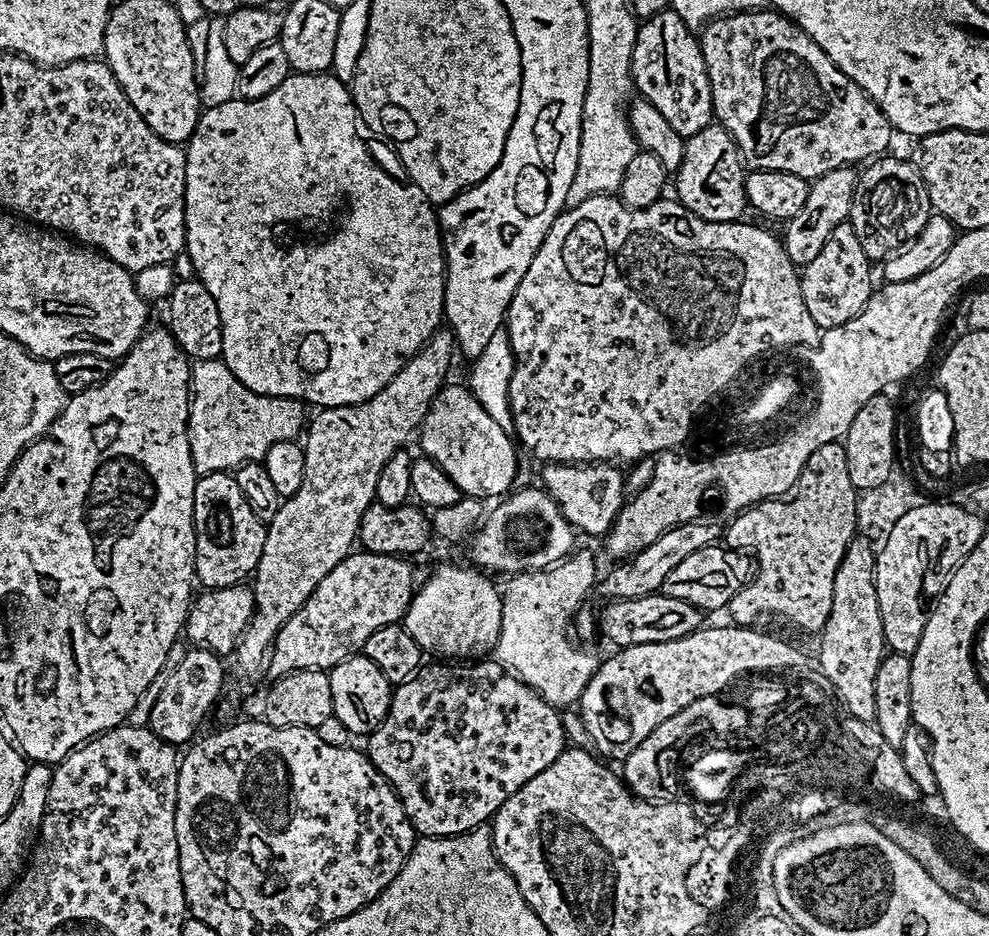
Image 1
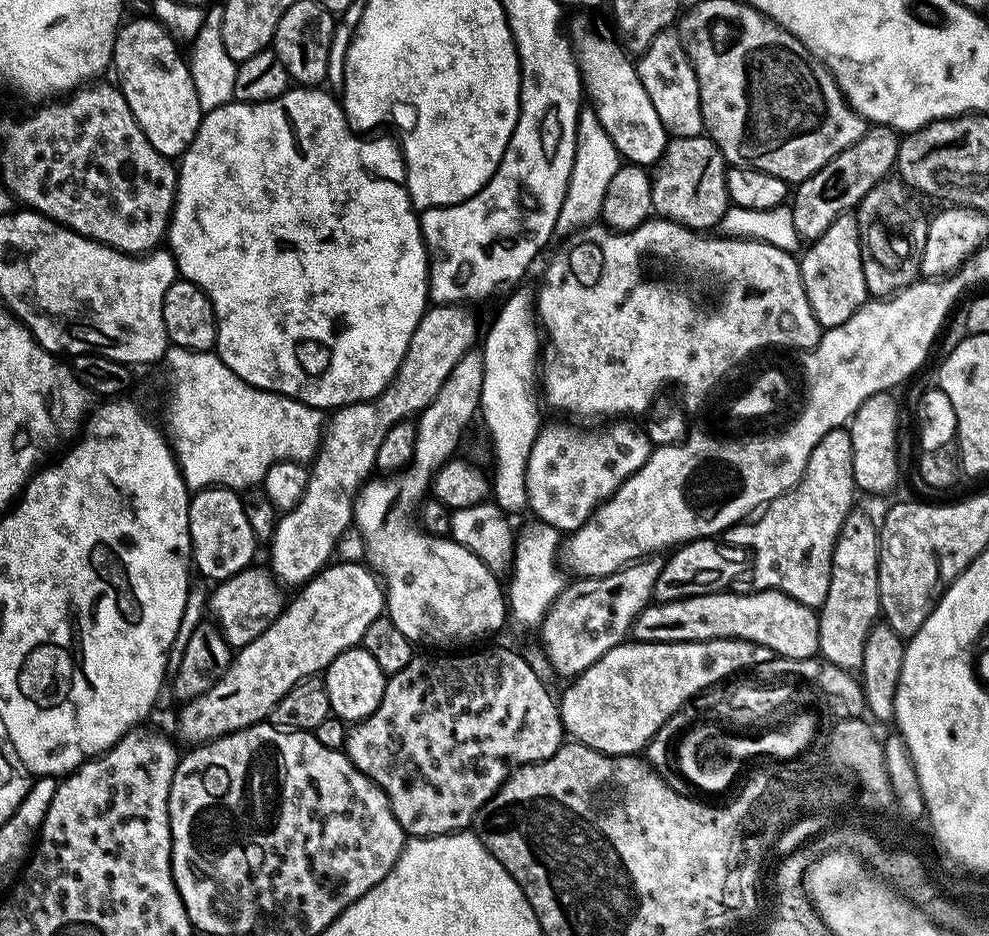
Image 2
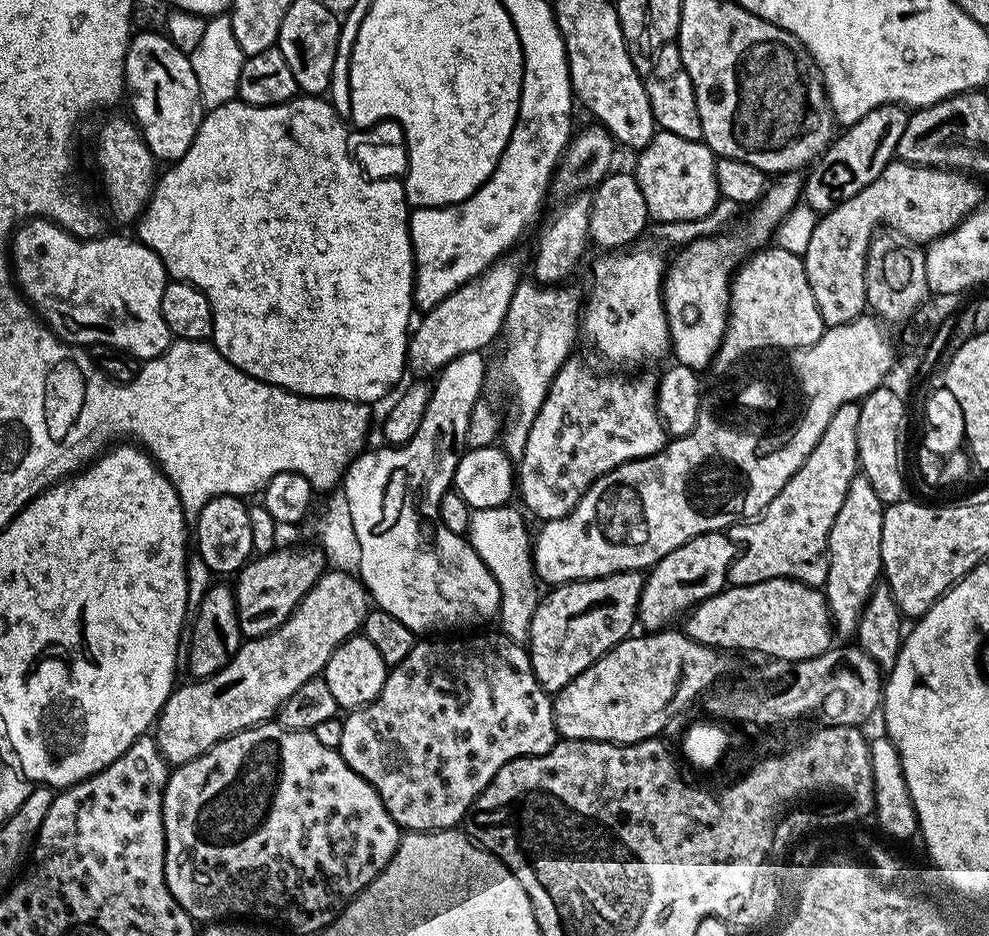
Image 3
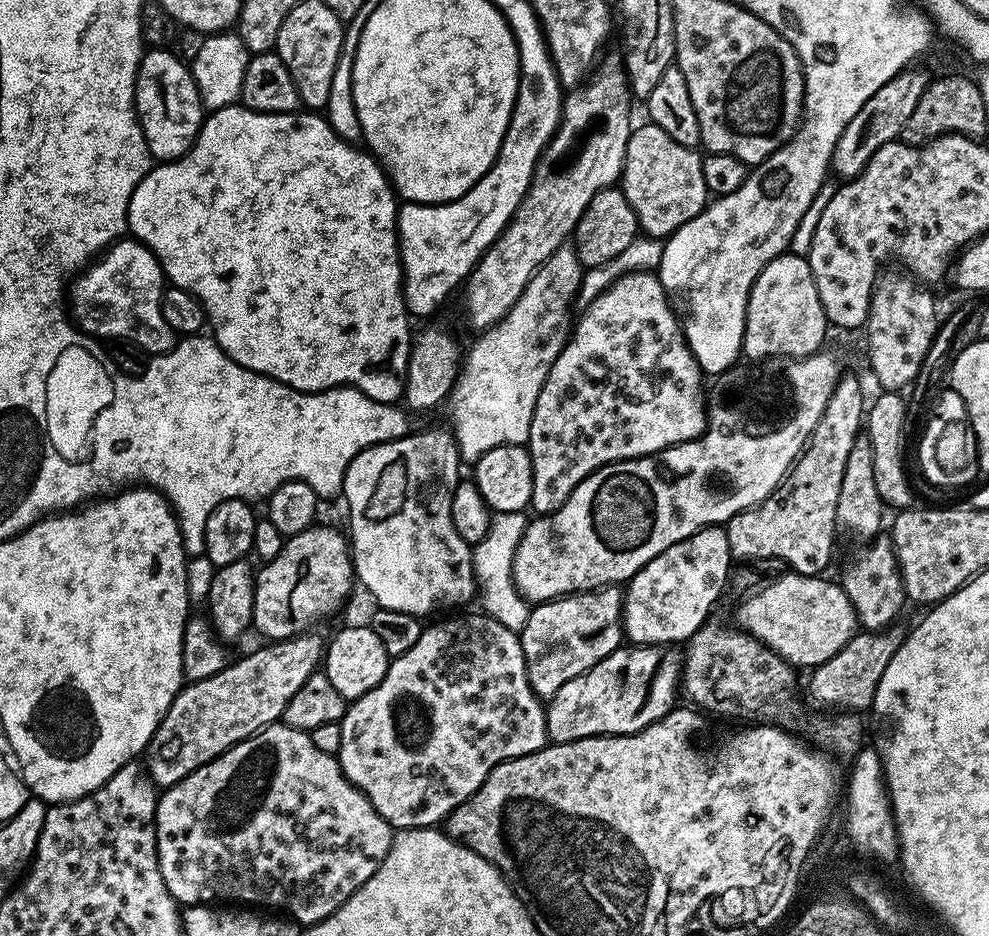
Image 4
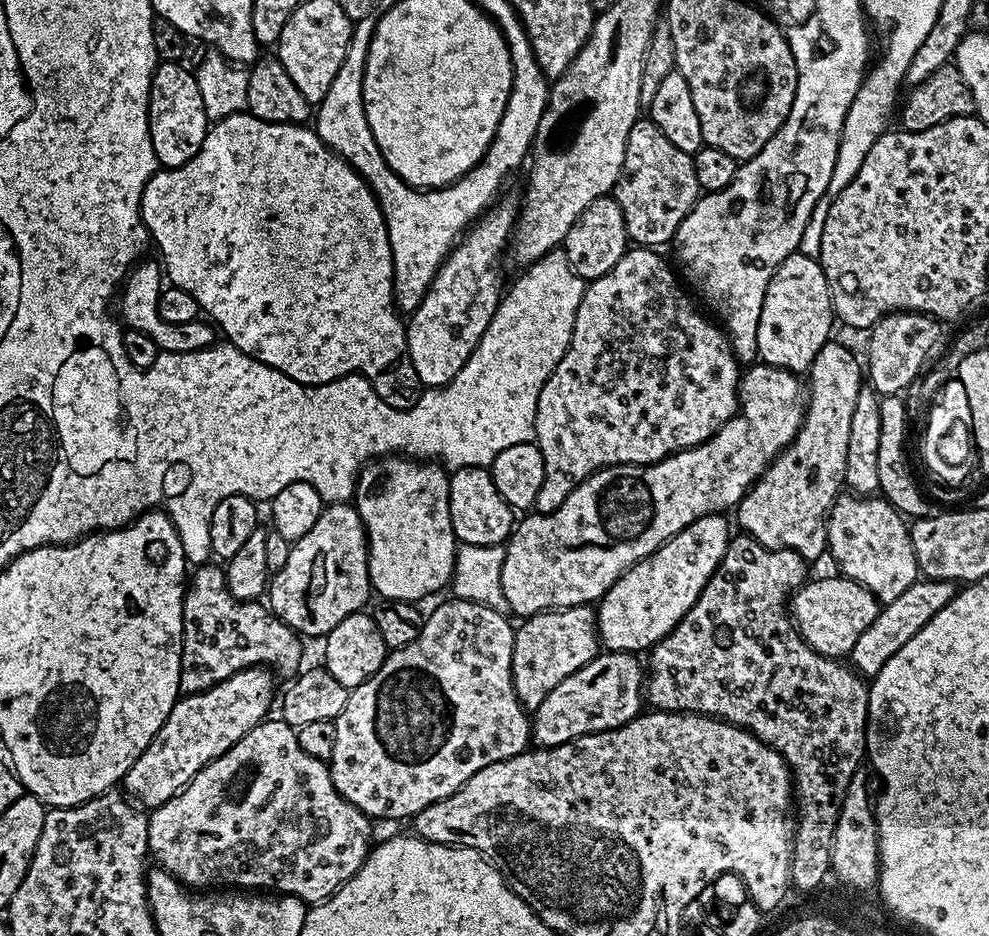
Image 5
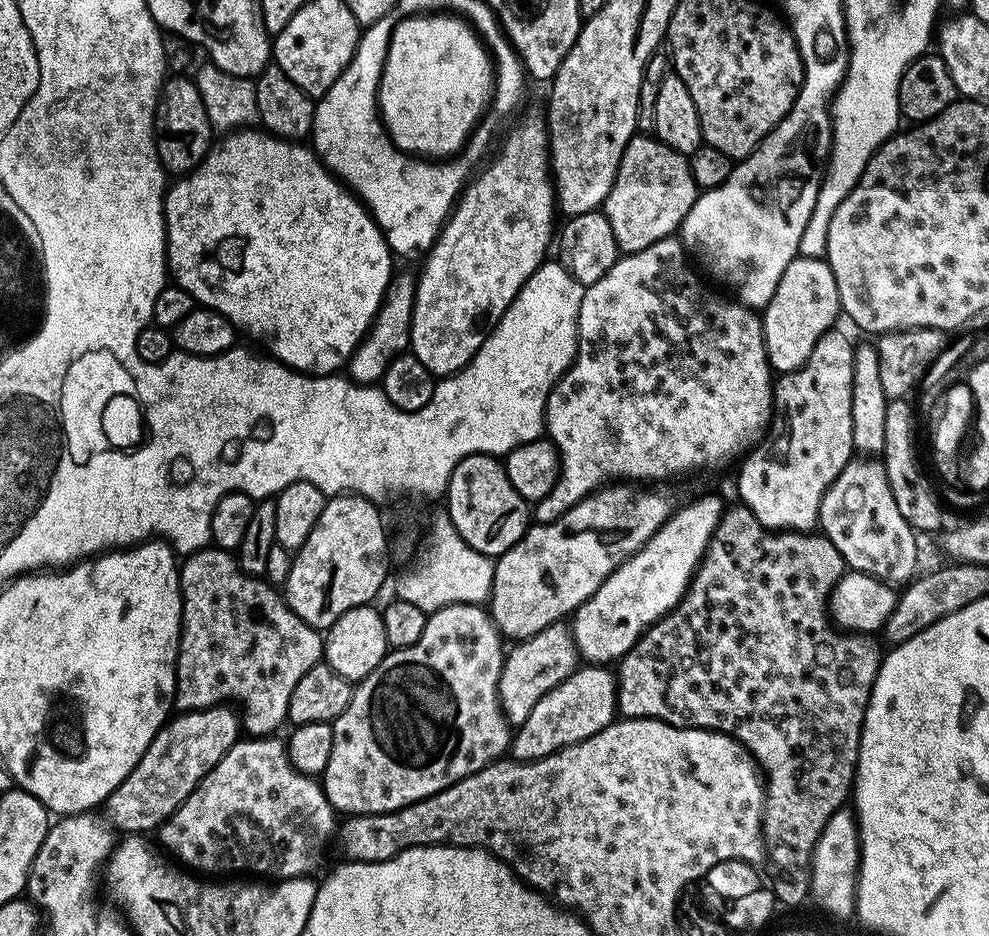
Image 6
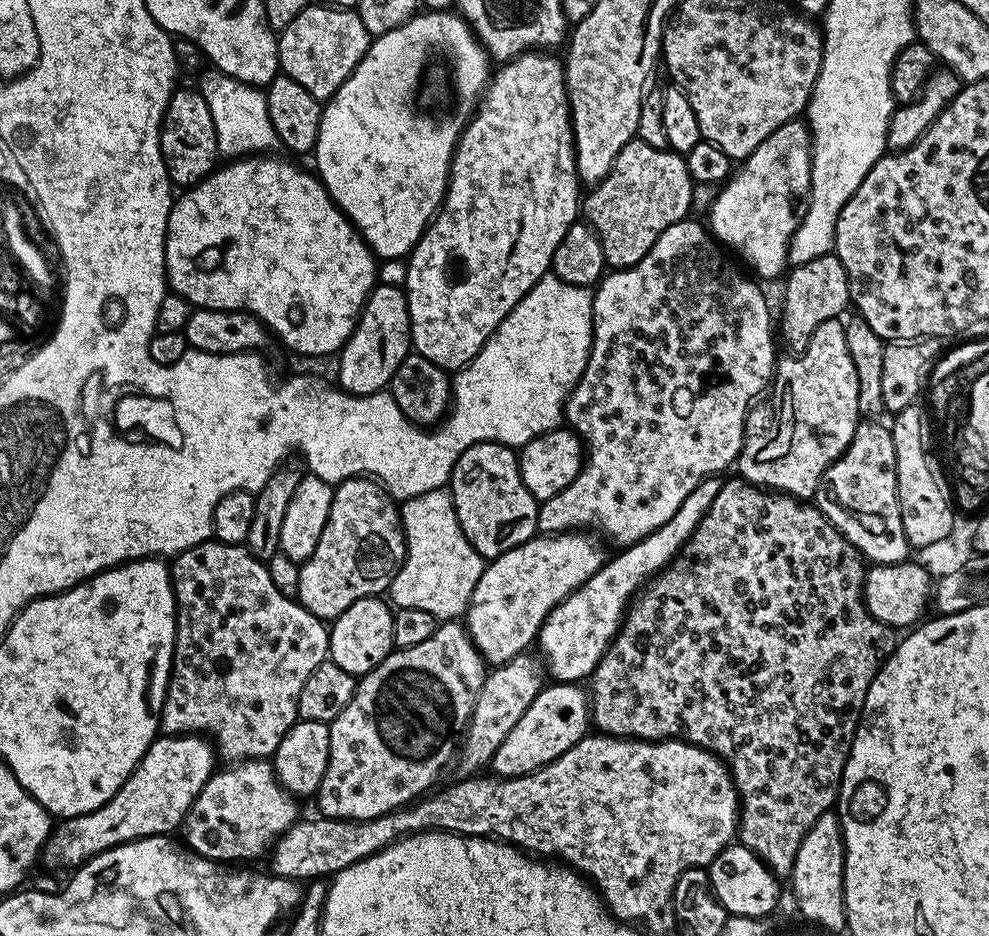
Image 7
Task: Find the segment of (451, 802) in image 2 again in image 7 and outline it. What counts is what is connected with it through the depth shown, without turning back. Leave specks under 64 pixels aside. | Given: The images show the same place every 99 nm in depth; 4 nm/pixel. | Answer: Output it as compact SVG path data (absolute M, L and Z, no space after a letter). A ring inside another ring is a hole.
M453 619L443 621L437 626L434 634L430 634L430 638L426 638L426 642L409 648L396 648L377 668L370 670L365 676L359 677L354 698L350 698L346 710L342 710L342 714L338 714L338 718L332 721L330 725L330 758L318 793L318 801L320 800L319 815L329 820L369 820L370 818L378 818L382 814L393 812L395 808L403 808L413 803L417 798L423 797L425 793L433 789L436 786L434 785L436 779L443 774L444 767L448 763L449 767L457 759L464 730L468 727L468 719L476 701L474 689L482 686L485 675L486 661L474 646L472 639L468 637L467 627L459 619ZM464 680L472 680L472 685L468 685Z

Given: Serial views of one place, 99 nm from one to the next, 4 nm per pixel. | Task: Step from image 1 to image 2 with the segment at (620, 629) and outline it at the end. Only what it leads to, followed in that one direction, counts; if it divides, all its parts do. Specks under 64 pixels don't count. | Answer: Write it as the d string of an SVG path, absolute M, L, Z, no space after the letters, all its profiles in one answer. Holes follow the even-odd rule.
M733 590L698 594L681 600L661 600L647 604L634 618L630 636L642 644L677 644L703 640L749 640L766 646L784 660L813 659L818 648L819 615L778 591L747 590L739 596Z

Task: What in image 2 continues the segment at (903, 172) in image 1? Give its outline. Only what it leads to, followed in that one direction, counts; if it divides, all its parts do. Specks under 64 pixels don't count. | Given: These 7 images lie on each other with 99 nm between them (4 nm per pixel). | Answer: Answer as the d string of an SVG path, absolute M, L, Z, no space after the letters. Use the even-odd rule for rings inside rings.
M885 178L874 185L855 209L856 225L860 227L862 274L869 297L892 296L906 285L915 284L920 276L920 259L926 246L929 217L924 216L915 198L913 189L903 180Z

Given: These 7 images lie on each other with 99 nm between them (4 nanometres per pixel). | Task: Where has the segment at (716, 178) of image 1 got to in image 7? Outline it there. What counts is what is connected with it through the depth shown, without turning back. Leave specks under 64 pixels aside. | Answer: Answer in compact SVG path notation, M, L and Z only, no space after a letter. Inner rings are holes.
M638 138L626 142L605 180L582 200L583 219L600 235L605 265L615 270L637 264L658 242L666 226L674 226L692 212L693 185L688 161L681 153L655 148Z

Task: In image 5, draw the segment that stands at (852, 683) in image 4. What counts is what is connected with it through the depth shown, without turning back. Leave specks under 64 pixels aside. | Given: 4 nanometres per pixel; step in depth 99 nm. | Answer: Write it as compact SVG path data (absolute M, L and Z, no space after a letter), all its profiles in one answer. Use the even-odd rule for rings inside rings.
M917 578L899 598L894 598L894 602L879 609L874 622L867 626L851 650L851 667L865 678L876 676L891 656L898 654L898 650L902 650L902 646L906 646L906 642L910 642L910 638L914 638L914 634L918 634L918 630L922 630L922 626L926 626L926 622L930 622L938 610L956 597L957 591L957 585L951 580Z

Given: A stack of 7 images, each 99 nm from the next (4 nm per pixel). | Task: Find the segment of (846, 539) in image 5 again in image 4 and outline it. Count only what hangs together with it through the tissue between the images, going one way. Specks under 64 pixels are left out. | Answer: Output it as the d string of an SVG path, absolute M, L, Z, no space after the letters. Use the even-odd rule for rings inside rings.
M876 538L860 552L860 557L844 572L842 585L853 603L859 627L866 632L882 632L897 623L900 611L906 605L904 584L900 581L900 564L888 538Z

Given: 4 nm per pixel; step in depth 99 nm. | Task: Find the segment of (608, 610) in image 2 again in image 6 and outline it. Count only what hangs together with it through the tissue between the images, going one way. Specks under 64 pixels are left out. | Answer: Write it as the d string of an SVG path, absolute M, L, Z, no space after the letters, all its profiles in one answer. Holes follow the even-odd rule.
M564 622L546 626L538 634L513 643L511 647L507 649L496 690L500 695L500 709L509 725L519 726L530 718L530 710L538 706L547 692L576 671L578 653L569 625Z

